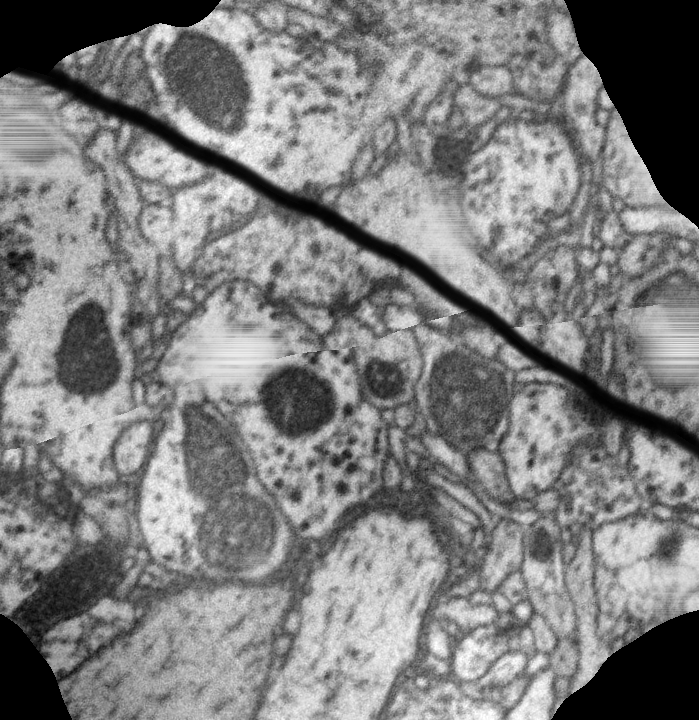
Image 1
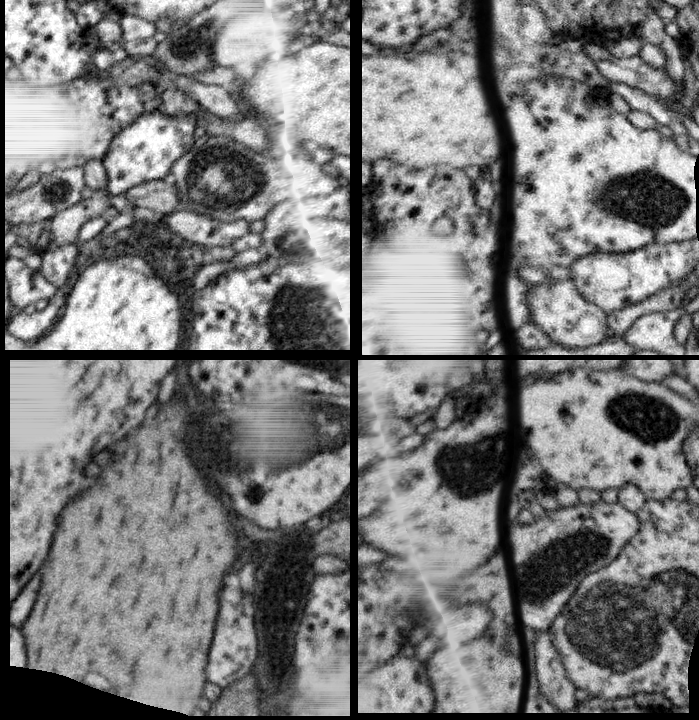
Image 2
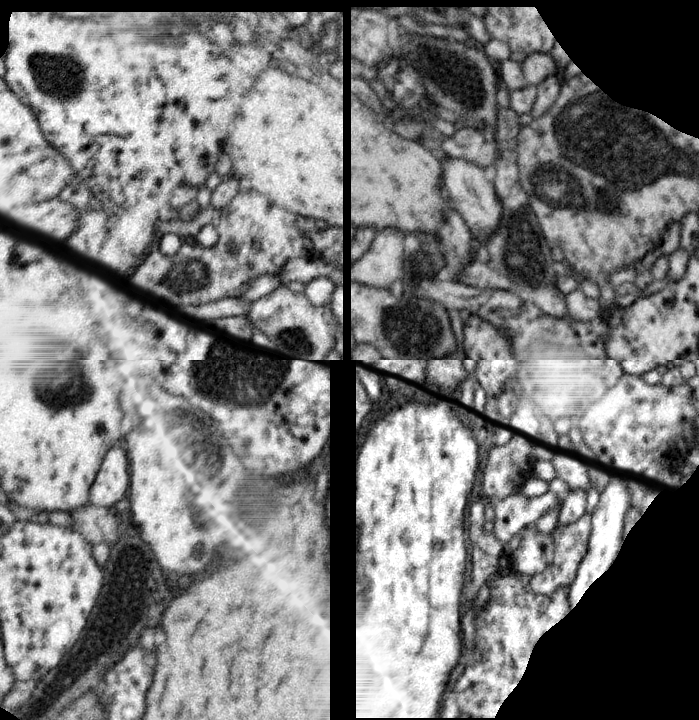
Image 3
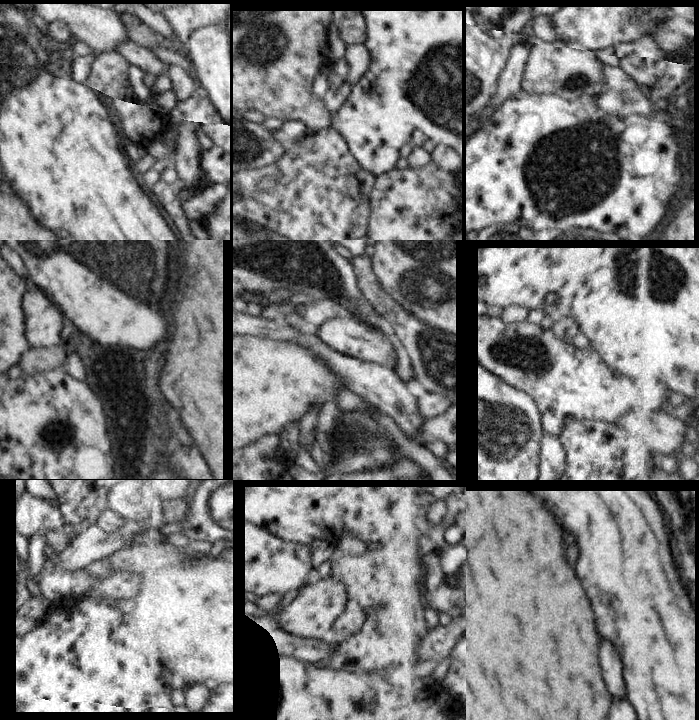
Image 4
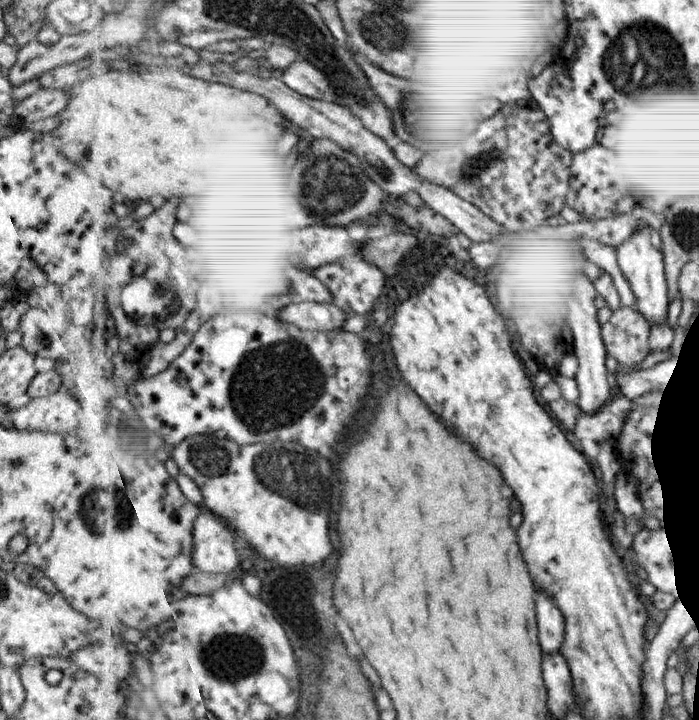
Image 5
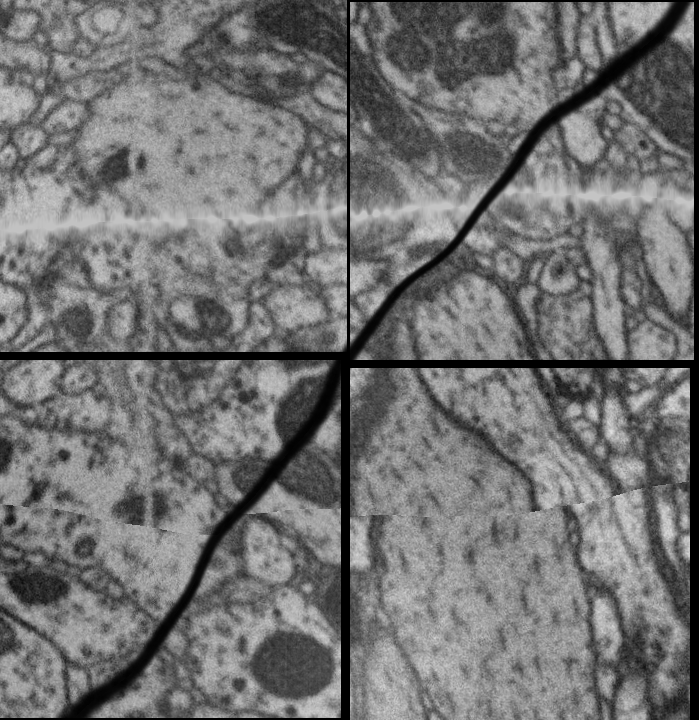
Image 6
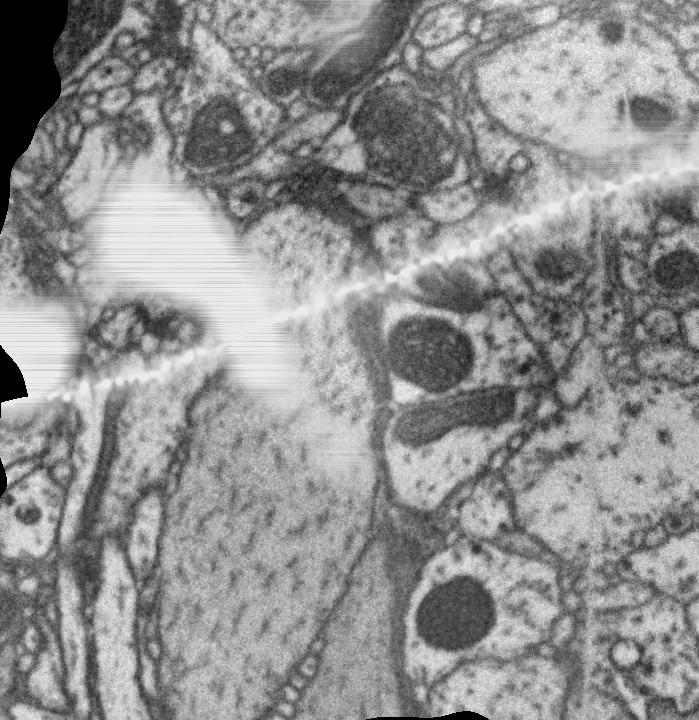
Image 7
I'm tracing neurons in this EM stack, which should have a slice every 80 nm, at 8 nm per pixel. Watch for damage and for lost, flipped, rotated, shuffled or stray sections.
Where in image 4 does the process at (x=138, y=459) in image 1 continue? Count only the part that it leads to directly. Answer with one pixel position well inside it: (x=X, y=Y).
(x=45, y=324)

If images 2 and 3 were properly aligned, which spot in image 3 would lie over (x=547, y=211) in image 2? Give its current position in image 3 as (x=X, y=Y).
(x=130, y=146)

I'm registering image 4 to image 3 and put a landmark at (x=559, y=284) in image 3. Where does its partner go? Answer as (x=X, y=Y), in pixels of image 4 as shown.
(x=270, y=136)

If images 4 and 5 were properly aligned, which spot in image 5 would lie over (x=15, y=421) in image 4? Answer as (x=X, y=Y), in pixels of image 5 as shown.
(x=193, y=644)

